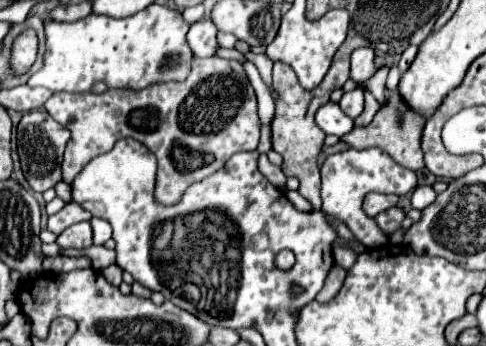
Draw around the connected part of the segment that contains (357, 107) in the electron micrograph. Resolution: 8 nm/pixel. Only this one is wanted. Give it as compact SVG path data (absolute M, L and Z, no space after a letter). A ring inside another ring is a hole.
M354 88L346 92L338 104L350 118L356 118L364 110L364 92L360 88Z

